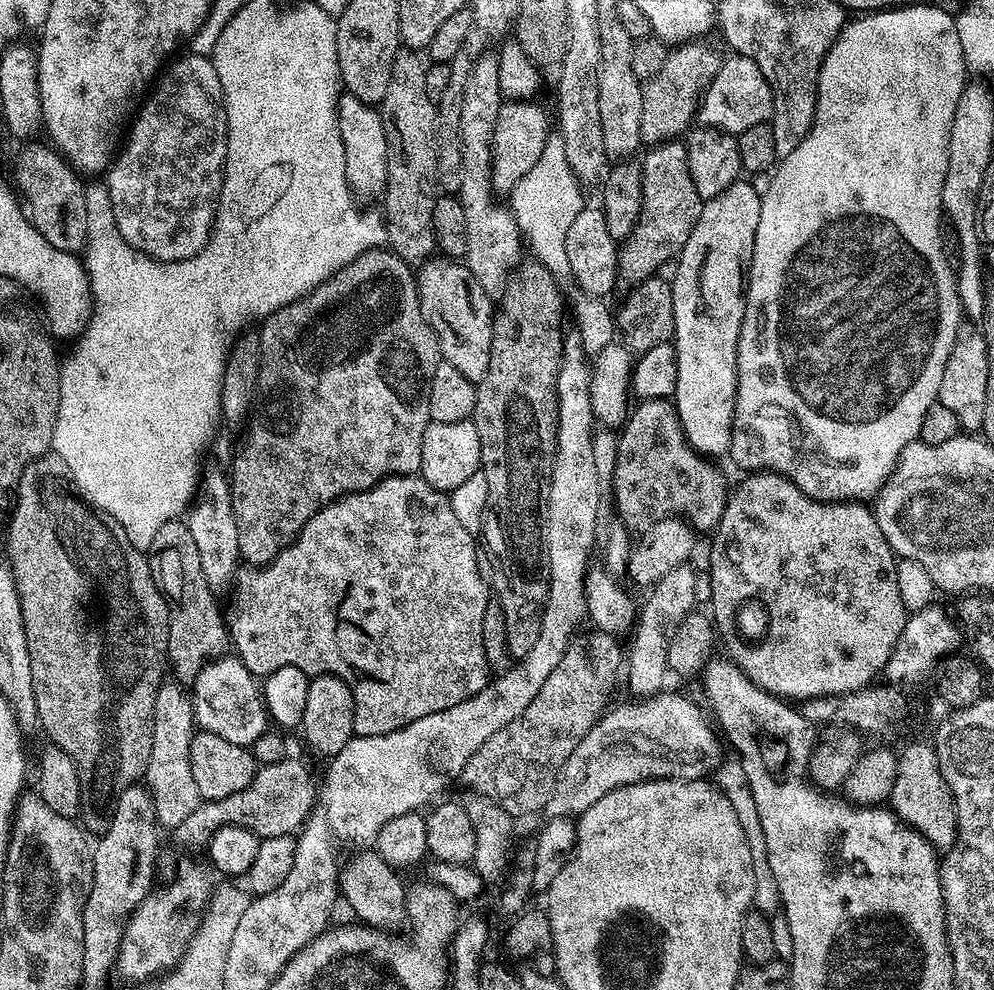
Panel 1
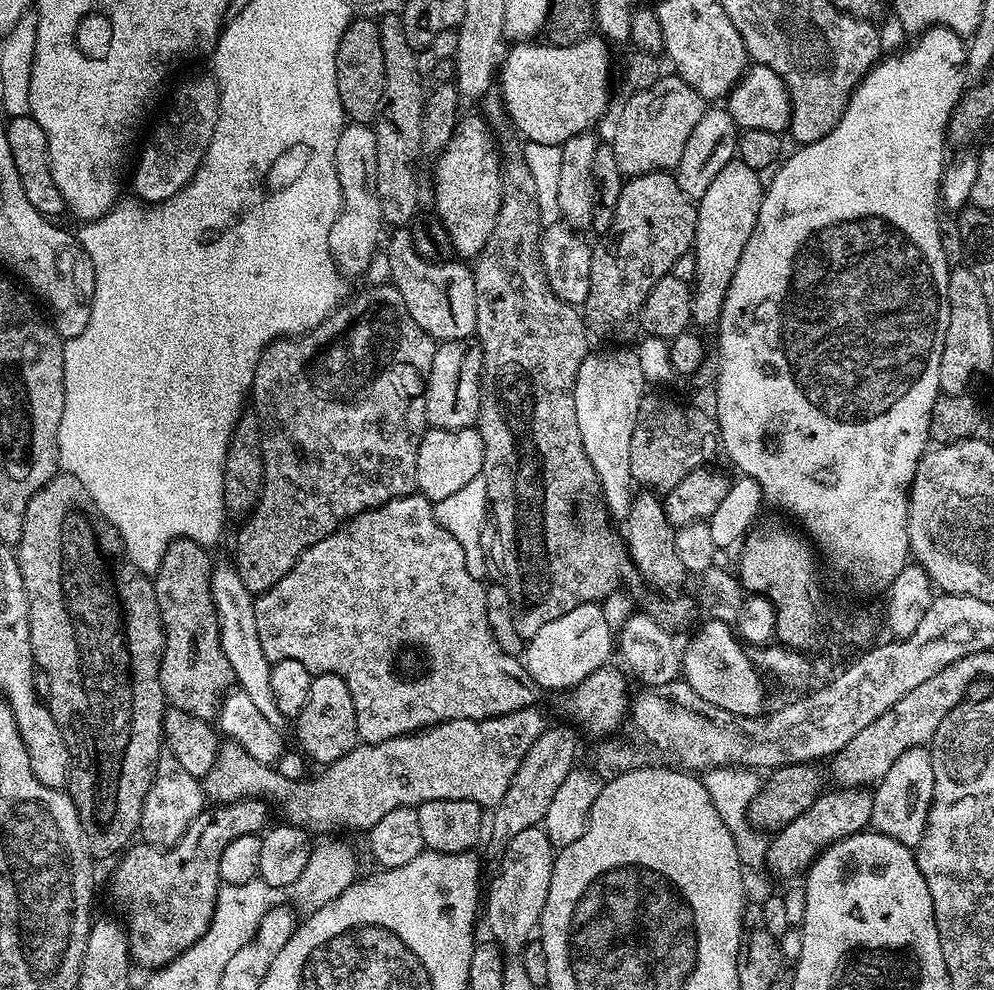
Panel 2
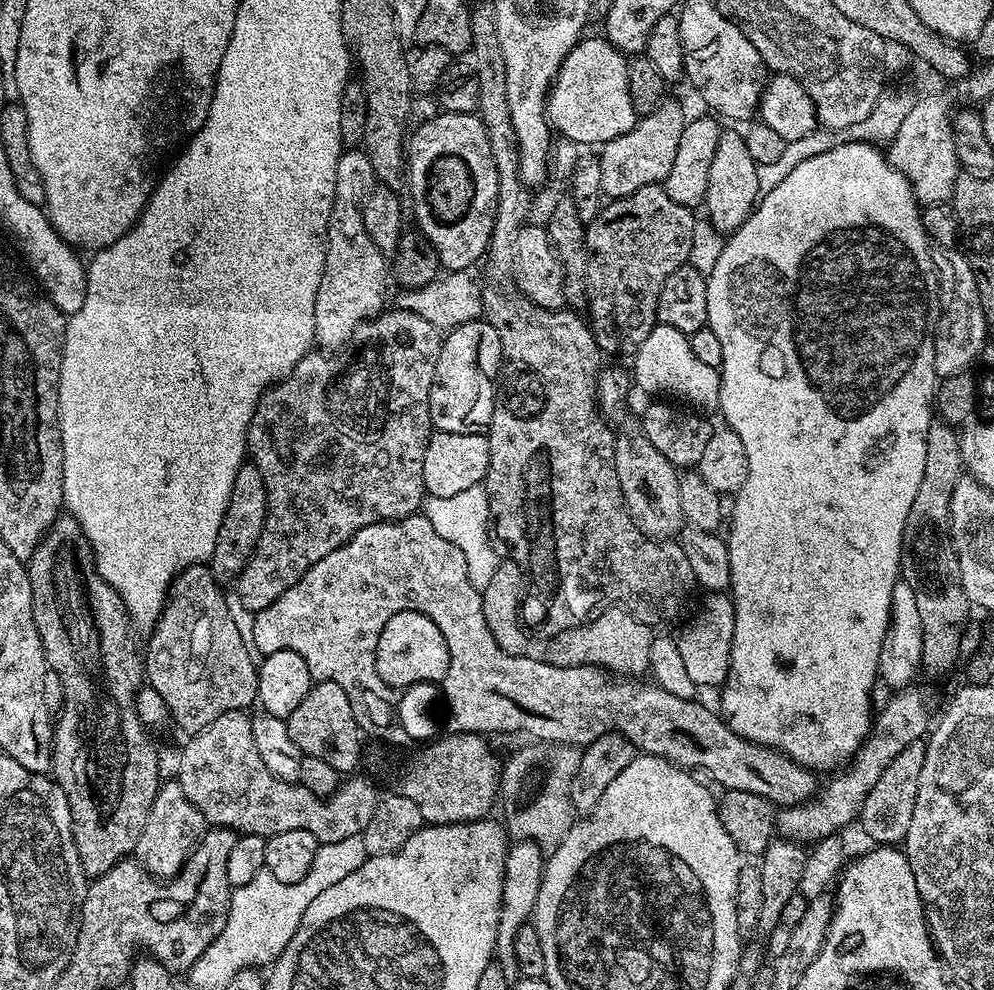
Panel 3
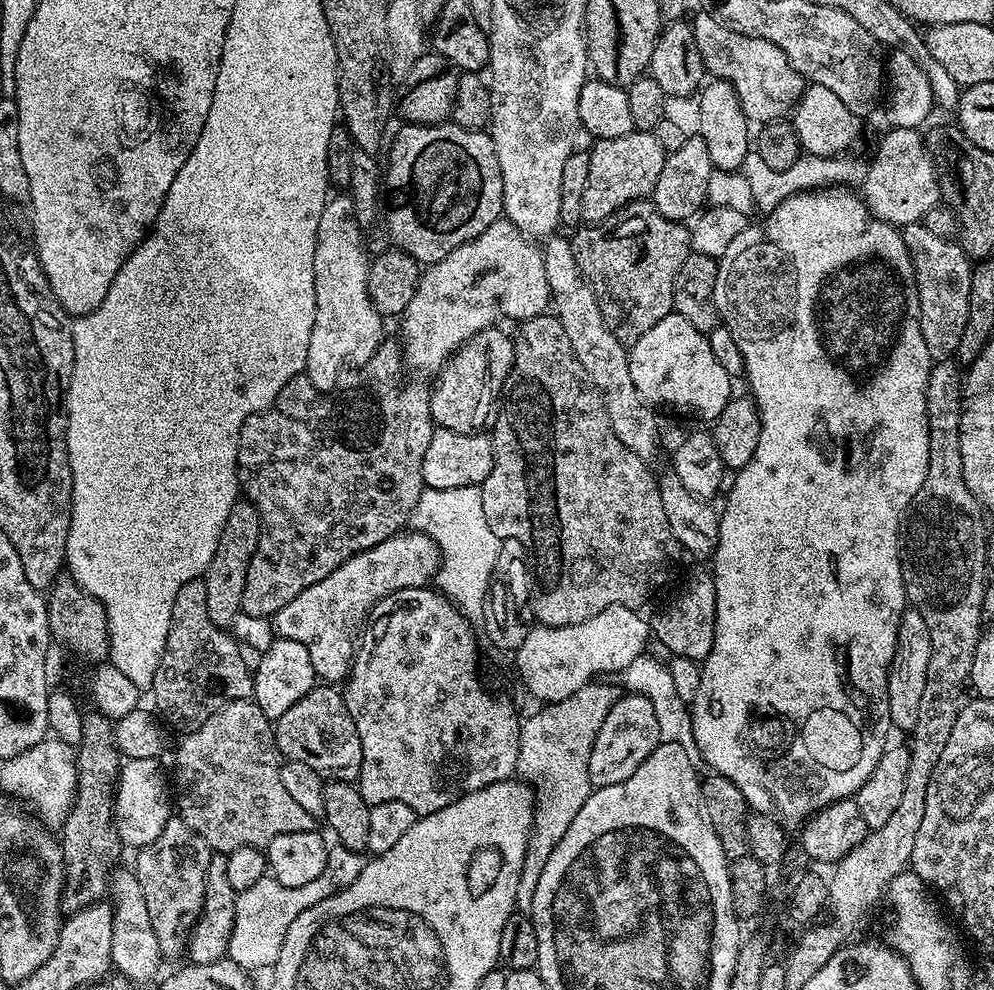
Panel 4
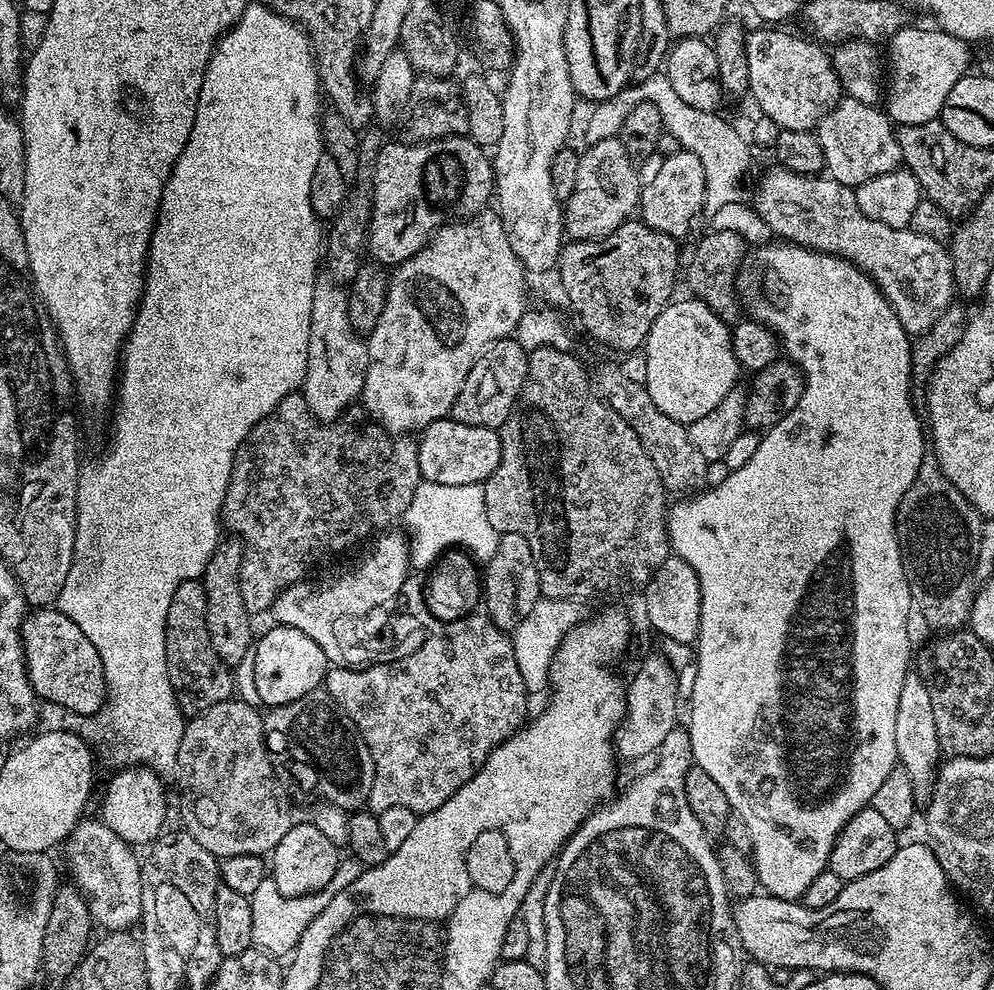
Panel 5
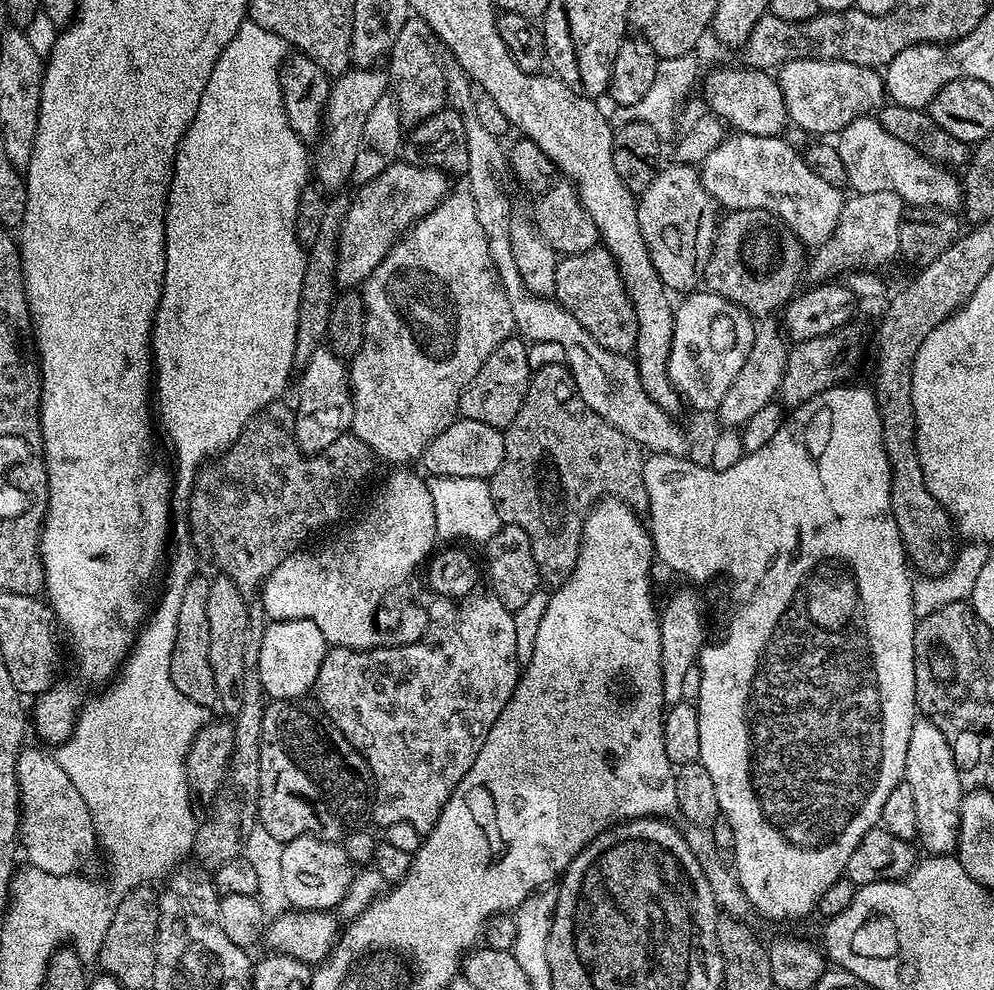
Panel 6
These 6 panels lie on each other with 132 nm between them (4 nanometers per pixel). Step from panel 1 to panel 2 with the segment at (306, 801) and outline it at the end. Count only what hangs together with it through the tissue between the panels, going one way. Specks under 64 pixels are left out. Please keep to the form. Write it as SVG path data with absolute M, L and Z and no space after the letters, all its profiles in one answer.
M262 800L208 806L171 848L161 850L136 842L124 849L115 861L116 900L124 907L128 951L135 963L147 970L162 968L206 934L221 886L218 862L222 850L242 834L263 833L270 824L268 808Z

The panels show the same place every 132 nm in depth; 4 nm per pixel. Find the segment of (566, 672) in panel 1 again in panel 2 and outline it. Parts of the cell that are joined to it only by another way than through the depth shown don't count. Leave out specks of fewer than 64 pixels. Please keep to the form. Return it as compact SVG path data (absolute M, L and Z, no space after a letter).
M539 707L523 708L505 716L491 716L488 720L451 720L442 722L410 736L390 738L377 744L357 743L342 758L327 765L317 780L282 778L275 767L250 758L250 754L235 742L221 743L214 766L202 778L204 795L216 804L229 804L235 800L262 800L277 804L284 811L283 819L313 833L332 832L335 828L361 828L367 830L379 822L390 810L411 808L431 800L472 800L485 810L496 808L503 800L511 779L534 742L545 730L546 721Z

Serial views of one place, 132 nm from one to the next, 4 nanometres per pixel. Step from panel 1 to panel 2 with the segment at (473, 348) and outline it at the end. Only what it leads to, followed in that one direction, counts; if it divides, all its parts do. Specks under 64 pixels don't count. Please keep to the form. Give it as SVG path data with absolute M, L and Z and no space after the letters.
M397 227L393 232L396 233L388 240L388 272L392 275L389 276L390 283L398 290L398 294L402 294L402 302L406 302L410 318L414 318L414 322L418 322L418 326L422 326L422 330L426 330L426 334L437 342L469 339L476 331L476 291L472 268L456 258L441 264L430 262L422 258L418 250L414 250L414 238L407 227Z

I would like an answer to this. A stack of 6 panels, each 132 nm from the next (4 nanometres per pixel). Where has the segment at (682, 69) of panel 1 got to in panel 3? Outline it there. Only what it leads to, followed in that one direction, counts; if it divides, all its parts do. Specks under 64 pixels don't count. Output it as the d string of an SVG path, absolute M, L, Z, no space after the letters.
M668 98L650 115L639 117L629 133L613 141L606 141L598 152L602 162L602 190L605 197L629 196L634 194L634 190L642 190L642 186L664 181L670 174L670 166L674 166L674 154L678 154L678 138L682 138L685 123L683 110L672 98Z

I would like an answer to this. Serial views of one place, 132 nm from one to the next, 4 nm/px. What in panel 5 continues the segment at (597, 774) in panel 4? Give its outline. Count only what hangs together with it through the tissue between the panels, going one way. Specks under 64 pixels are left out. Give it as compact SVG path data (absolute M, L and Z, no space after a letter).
M660 654L648 656L640 664L636 677L626 684L624 719L614 733L614 752L621 761L640 760L643 756L659 753L666 742L666 734L677 727L676 706L678 706L677 672Z

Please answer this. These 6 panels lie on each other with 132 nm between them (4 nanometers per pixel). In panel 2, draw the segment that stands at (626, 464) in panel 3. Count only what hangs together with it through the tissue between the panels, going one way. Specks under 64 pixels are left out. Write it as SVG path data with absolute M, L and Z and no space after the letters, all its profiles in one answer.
M644 490L633 499L626 519L628 536L626 535L626 547L633 564L636 565L639 577L648 584L653 584L653 589L668 594L680 579L686 576L685 568L679 561L676 546L676 528L667 520L664 506L659 495Z

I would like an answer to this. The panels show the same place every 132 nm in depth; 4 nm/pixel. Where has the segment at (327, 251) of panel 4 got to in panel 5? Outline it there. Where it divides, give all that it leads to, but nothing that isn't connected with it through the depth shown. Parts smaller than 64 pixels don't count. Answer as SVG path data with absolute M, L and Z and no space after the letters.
M331 278L317 279L310 310L310 346L306 358L306 378L302 394L310 414L321 422L337 420L344 409L360 400L364 388L368 346L363 335L350 326L348 293Z

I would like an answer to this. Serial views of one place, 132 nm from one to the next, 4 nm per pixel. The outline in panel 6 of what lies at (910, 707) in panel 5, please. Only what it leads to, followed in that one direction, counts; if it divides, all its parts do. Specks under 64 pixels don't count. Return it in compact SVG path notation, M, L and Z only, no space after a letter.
M917 718L910 730L910 746L906 746L904 780L914 793L914 807L918 818L918 844L928 854L952 854L960 833L961 769L942 730L926 718Z

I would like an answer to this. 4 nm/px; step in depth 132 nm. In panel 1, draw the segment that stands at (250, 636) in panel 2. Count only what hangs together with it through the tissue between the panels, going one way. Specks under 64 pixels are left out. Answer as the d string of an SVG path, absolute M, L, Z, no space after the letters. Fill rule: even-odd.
M212 470L203 475L195 502L187 509L185 524L198 549L198 559L202 561L202 574L213 590L221 590L233 583L238 571L240 551L238 550L237 522L233 514L232 491L229 479ZM360 850L342 864L339 895L354 909L359 923L389 934L395 928L405 927L408 919L408 901L406 887L400 882L397 869L391 868L374 850Z

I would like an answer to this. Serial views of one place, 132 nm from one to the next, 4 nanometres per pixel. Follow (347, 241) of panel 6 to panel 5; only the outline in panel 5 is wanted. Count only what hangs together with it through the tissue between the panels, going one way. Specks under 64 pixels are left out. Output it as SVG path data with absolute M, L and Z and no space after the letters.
M443 136L440 140L423 140L421 144L406 144L403 142L385 143L378 154L376 173L373 174L373 200L372 217L369 220L368 238L366 252L375 263L385 266L395 266L414 258L418 250L422 250L428 245L428 240L436 233L436 229L449 221L467 220L469 216L476 216L479 212L485 211L489 207L494 196L494 177L492 174L492 162L489 153L483 148L479 148L470 137L466 136Z

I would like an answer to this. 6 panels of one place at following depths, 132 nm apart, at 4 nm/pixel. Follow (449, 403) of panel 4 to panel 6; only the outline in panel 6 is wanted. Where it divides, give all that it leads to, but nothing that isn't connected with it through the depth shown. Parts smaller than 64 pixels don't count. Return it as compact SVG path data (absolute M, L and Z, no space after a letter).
M509 338L502 341L498 350L494 350L494 354L486 358L486 362L482 362L482 370L474 374L470 386L466 386L460 399L459 415L463 419L486 422L486 426L501 430L508 428L510 422L514 422L514 414L522 410L528 383L532 380L533 370L528 349L529 345L523 339Z

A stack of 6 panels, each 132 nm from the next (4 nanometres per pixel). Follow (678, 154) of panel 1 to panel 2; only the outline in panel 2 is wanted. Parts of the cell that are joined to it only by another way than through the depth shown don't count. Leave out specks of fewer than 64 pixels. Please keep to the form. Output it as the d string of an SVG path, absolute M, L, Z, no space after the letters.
M671 171L651 172L625 179L622 194L618 194L618 206L614 210L614 222L608 232L595 241L590 258L590 294L582 306L585 325L593 337L605 336L608 340L630 342L641 331L640 315L650 290L671 273L672 267L687 252L692 252L696 242L696 204L678 186Z

